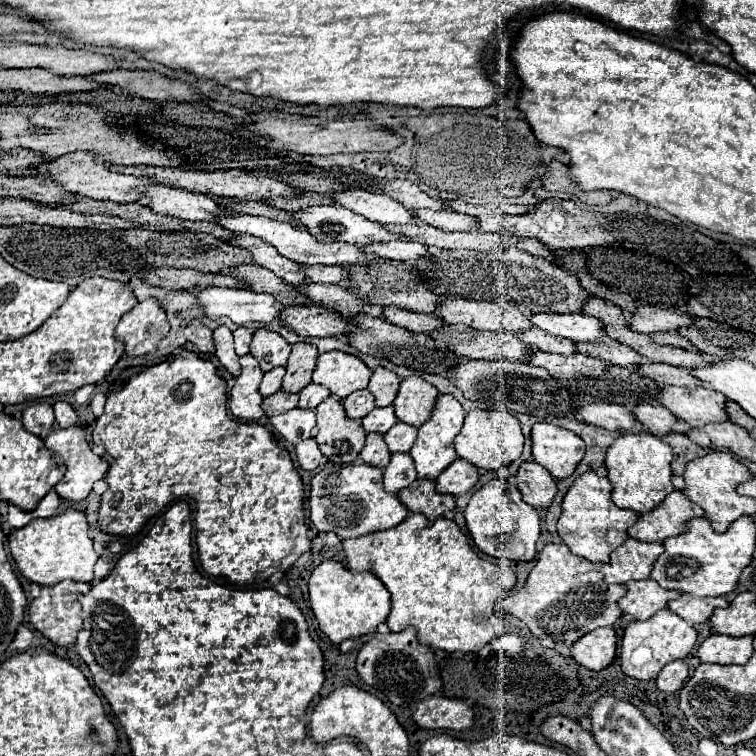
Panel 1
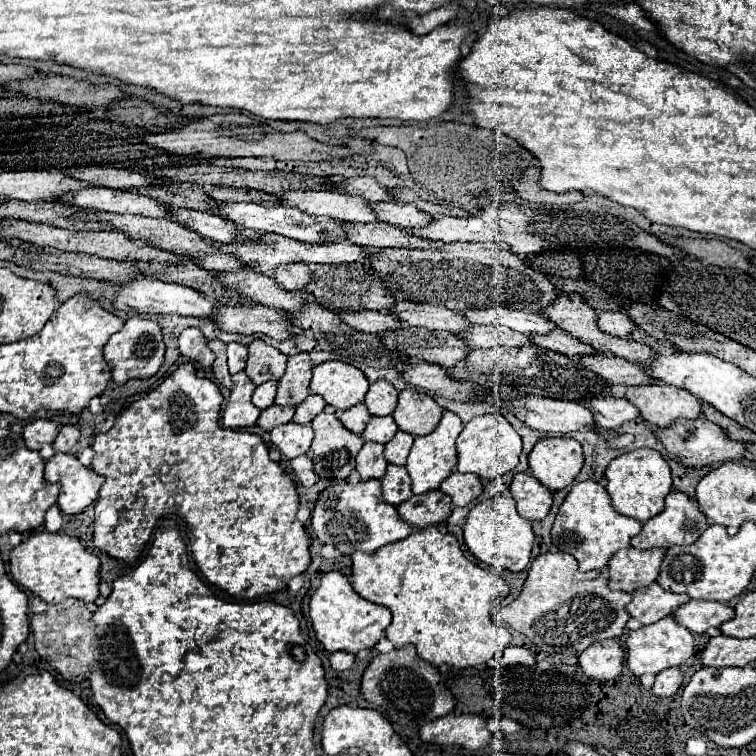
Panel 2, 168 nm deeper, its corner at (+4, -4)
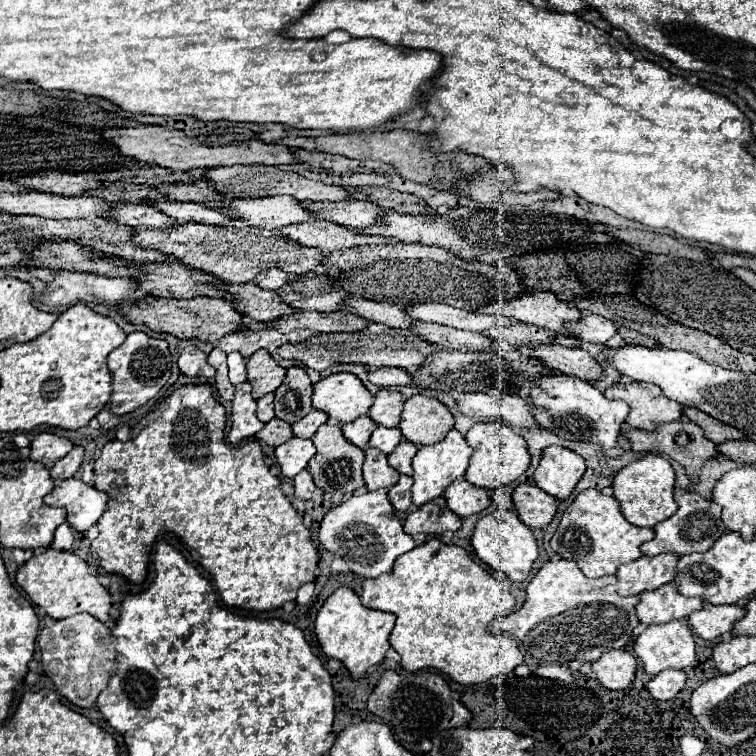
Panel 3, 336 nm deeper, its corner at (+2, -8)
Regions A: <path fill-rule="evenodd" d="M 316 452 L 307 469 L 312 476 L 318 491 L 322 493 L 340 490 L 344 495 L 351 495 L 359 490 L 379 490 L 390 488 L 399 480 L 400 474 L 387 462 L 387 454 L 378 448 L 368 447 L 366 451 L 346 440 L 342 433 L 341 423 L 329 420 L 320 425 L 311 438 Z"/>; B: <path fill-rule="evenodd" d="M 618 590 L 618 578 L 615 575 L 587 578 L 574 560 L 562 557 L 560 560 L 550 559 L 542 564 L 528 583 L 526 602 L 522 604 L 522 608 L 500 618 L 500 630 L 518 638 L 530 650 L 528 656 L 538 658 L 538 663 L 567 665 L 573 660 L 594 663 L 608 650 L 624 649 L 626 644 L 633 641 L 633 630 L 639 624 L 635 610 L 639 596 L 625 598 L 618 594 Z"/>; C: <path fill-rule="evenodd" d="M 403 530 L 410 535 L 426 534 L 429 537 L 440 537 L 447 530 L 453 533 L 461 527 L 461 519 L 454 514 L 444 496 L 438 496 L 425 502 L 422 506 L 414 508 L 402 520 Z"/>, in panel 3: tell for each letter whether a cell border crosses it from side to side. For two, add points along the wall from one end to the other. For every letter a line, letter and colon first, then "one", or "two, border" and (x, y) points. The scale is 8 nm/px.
A: two, border (365, 451), (361, 467), (364, 489)
B: one
C: one

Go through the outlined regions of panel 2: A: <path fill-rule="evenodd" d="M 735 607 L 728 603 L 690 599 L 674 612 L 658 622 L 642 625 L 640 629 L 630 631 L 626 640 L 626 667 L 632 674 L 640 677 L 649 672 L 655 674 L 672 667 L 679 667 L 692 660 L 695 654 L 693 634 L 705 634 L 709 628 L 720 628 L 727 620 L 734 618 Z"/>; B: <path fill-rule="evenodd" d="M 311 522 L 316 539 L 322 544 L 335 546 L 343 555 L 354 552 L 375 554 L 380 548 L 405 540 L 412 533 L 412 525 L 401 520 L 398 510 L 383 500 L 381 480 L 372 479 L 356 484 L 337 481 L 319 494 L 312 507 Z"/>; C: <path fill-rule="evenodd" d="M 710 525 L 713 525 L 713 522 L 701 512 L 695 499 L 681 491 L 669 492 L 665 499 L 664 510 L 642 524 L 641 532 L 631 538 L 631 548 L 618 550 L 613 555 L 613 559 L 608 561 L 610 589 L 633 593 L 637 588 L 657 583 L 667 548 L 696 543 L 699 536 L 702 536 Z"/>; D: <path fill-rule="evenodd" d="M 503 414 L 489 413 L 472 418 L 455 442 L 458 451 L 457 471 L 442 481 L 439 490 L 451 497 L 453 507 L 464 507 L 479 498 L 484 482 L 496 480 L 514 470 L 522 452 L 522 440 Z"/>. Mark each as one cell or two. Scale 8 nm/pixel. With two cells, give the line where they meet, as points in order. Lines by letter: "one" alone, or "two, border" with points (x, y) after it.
A: two, border (673, 615), (679, 623), (693, 633)
B: one
C: two, border (631, 547), (648, 549), (656, 546), (666, 549)
D: two, border (456, 471), (474, 473), (484, 481)

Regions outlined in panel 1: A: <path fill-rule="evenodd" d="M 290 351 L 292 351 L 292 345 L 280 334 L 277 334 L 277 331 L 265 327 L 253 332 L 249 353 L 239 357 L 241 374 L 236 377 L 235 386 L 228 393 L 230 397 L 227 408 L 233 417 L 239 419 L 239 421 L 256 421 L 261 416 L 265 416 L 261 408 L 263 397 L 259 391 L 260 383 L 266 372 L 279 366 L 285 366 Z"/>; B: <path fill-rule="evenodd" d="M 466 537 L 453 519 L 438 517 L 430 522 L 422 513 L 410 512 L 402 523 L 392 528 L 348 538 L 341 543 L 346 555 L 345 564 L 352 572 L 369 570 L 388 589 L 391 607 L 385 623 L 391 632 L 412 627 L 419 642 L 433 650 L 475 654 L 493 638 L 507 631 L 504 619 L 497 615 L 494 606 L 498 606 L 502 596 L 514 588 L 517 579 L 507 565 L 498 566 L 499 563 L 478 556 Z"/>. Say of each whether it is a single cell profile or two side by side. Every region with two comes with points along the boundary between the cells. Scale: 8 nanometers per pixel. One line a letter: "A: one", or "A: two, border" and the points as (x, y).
A: two, border (249, 352), (257, 361), (259, 367), (265, 372)
B: one

